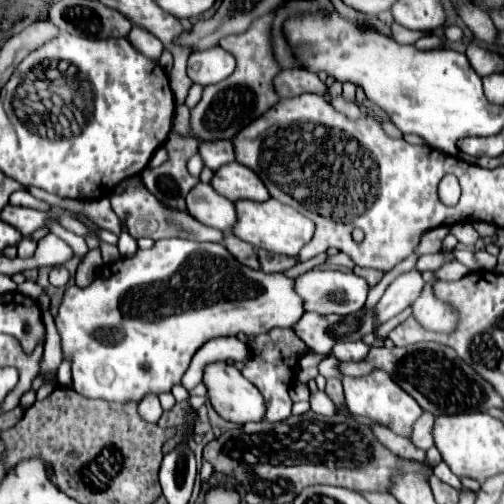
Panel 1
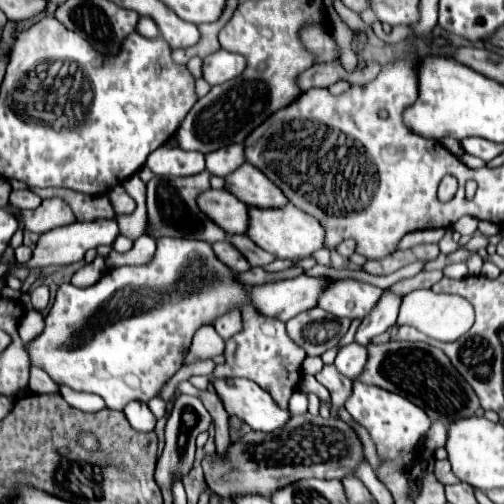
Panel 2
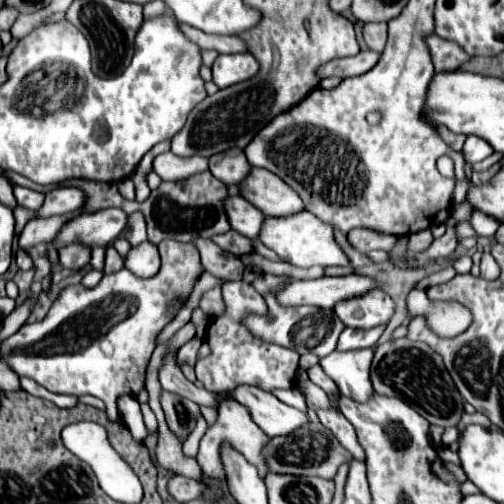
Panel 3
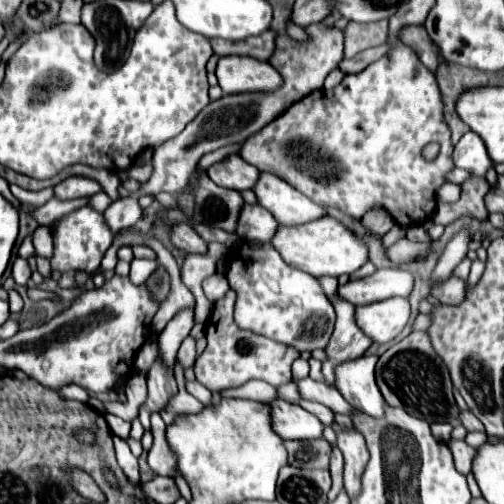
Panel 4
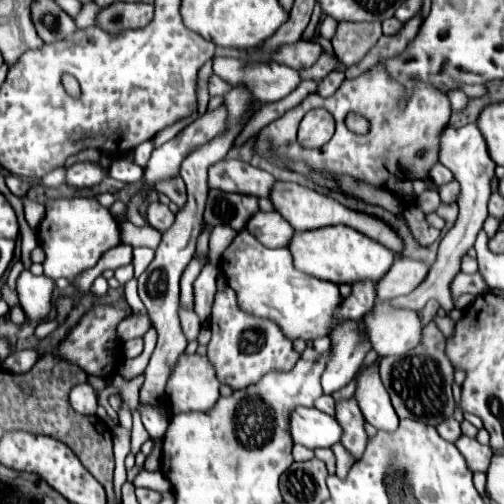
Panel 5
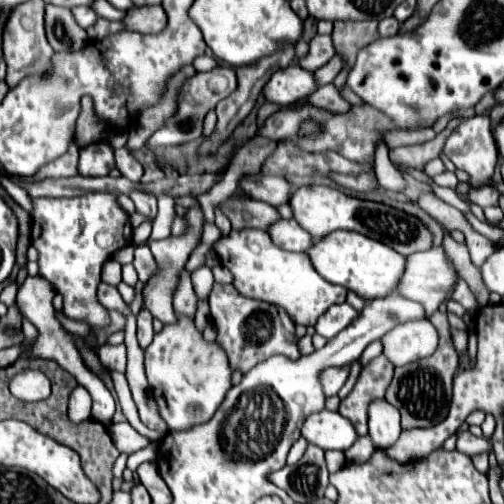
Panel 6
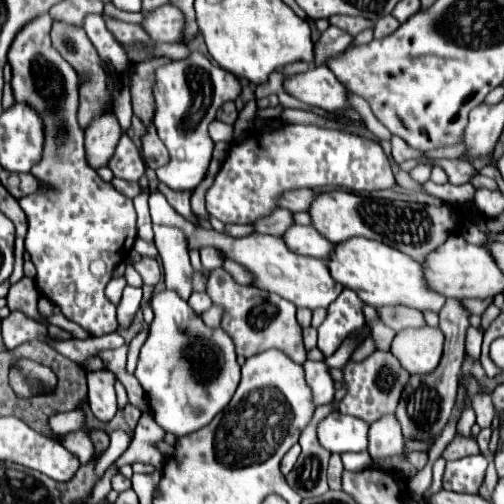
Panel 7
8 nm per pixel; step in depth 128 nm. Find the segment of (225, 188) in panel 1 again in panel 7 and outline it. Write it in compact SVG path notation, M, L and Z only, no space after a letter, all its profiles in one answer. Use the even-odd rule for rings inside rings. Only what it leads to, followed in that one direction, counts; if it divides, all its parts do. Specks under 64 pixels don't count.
M330 190L330 192L318 192L316 200L312 200L312 208L308 210L310 218L312 218L312 226L332 244L344 242L348 238L354 236L364 236L370 240L378 240L384 242L404 254L408 254L410 258L414 258L416 262L424 262L424 258L436 250L440 244L446 242L446 238L456 232L456 222L450 218L450 212L454 208L450 208L448 204L440 204L440 206L422 206L422 204L414 204L414 202L400 202L400 200L380 200L380 198L362 198L356 196L352 192L344 192L344 190Z

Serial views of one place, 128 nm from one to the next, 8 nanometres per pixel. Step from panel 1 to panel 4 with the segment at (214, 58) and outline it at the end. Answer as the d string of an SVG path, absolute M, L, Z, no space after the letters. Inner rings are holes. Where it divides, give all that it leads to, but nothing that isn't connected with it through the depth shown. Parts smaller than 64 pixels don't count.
M222 56L218 60L218 66L216 66L216 76L218 76L218 84L220 84L224 94L258 92L258 90L272 92L272 90L280 88L280 84L282 84L280 74L268 62L260 62L252 56Z

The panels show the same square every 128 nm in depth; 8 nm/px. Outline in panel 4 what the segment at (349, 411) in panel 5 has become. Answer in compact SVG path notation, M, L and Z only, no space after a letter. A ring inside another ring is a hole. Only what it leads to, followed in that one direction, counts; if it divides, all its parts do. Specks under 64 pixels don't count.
M332 424L332 428L338 434L336 446L344 454L344 490L352 500L352 496L360 492L360 476L364 472L364 464L368 462L368 448L358 430L344 430L338 424Z

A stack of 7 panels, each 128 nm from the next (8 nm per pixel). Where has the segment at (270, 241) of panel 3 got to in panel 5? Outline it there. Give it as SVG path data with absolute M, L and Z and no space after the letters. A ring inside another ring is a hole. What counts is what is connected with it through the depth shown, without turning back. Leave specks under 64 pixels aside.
M344 224L316 228L312 232L296 232L288 244L288 250L292 252L294 264L300 272L334 284L354 284L364 278L378 282L394 262L394 254L386 246Z

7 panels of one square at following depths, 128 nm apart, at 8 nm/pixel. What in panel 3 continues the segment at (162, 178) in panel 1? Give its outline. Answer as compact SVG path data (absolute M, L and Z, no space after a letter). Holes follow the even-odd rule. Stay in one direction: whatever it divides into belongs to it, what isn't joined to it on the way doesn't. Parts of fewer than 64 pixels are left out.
M208 170L178 182L162 182L150 192L148 200L140 204L140 212L148 224L148 240L158 244L166 238L190 242L192 238L212 238L230 230L222 200L226 198L226 184L216 180Z

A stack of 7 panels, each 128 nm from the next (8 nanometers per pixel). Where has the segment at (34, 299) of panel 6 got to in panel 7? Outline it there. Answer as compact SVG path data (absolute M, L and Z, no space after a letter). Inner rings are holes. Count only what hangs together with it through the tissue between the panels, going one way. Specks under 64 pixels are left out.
M110 370L86 372L88 380L88 406L100 422L110 422L118 410L114 380L116 376Z

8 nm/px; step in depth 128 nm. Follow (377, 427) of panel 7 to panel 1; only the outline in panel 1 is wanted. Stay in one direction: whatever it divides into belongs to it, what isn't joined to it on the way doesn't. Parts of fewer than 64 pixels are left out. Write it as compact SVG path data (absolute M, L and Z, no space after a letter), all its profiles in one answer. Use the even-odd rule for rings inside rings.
M340 342L336 344L336 348L332 348L332 354L340 362L358 362L358 360L364 360L368 350L370 348L364 342Z

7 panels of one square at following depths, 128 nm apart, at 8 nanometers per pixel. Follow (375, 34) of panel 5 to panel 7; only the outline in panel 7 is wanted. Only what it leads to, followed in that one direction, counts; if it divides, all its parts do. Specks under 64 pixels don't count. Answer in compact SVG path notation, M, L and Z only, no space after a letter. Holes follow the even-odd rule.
M332 16L330 24L338 26L340 30L348 32L350 36L356 36L362 30L368 30L374 26L374 22L370 22L368 18L360 18L360 16Z

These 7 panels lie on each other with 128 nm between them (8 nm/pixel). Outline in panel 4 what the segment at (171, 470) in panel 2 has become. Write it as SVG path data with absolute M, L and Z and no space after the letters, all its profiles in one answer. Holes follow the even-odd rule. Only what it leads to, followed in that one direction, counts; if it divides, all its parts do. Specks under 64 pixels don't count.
M156 360L154 366L150 368L150 372L148 372L148 400L140 408L140 414L138 414L144 428L148 428L148 424L150 424L150 412L166 410L168 400L176 392L178 392L178 388L176 388L176 380L174 380L172 372L162 368L160 362Z

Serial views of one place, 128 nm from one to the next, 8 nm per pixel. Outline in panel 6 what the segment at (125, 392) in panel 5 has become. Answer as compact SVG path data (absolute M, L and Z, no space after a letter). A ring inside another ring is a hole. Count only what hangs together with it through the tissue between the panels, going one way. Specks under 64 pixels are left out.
M110 371L110 377L113 382L115 391L118 395L118 400L122 412L127 418L130 425L137 432L139 432L143 436L146 436L150 440L159 441L162 437L157 437L156 435L154 436L156 439L153 438L152 430L144 426L144 424L141 422L125 374L117 371Z

